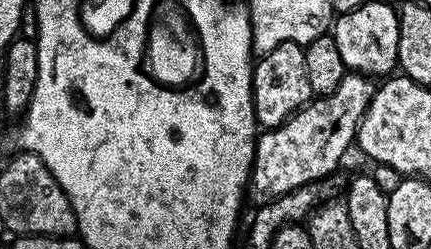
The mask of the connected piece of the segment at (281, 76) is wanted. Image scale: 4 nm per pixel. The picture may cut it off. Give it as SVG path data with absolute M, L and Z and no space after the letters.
M281 42L273 50L262 53L251 69L251 93L255 123L260 129L276 128L295 113L300 112L313 99L309 78L305 71L304 45L297 42Z

